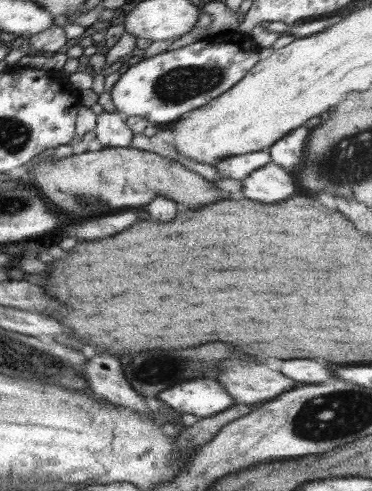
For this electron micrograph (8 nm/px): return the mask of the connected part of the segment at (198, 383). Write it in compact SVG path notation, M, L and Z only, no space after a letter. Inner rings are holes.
M212 378L184 380L162 390L156 397L182 414L194 414L199 418L224 412L236 405L226 388Z

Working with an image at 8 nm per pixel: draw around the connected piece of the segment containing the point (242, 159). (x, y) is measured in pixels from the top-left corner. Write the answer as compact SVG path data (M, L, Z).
M264 150L226 158L214 167L222 173L222 178L230 177L242 181L249 174L259 168L266 167L269 163L271 163L271 155L268 150Z

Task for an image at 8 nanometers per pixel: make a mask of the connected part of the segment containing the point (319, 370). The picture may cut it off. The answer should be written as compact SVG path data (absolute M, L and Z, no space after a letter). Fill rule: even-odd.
M294 358L294 360L278 360L278 362L282 362L278 370L296 382L313 385L316 382L320 384L334 378L334 370L330 366L314 362L314 360Z

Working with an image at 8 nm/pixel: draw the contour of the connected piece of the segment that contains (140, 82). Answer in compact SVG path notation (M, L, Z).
M248 36L226 42L204 38L190 46L162 52L130 66L112 88L111 99L118 112L127 117L139 116L168 126L241 82L260 61L260 51L261 48Z

